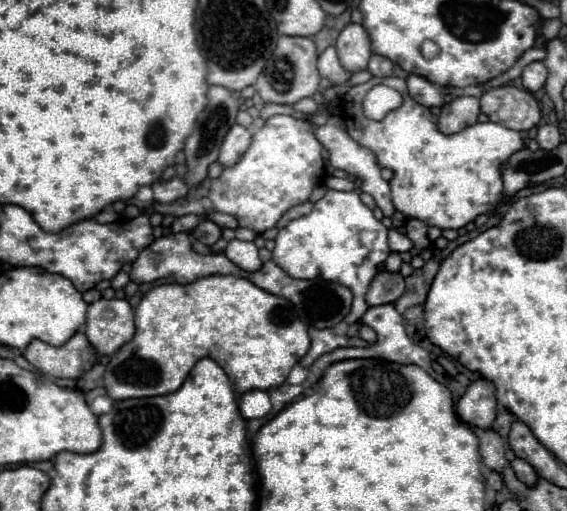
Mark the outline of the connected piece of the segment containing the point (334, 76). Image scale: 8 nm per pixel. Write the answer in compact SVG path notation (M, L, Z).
M330 46L326 48L320 56L318 56L318 70L322 74L322 78L328 78L332 84L346 84L350 78L350 72L342 68L338 56L336 56L336 48Z

